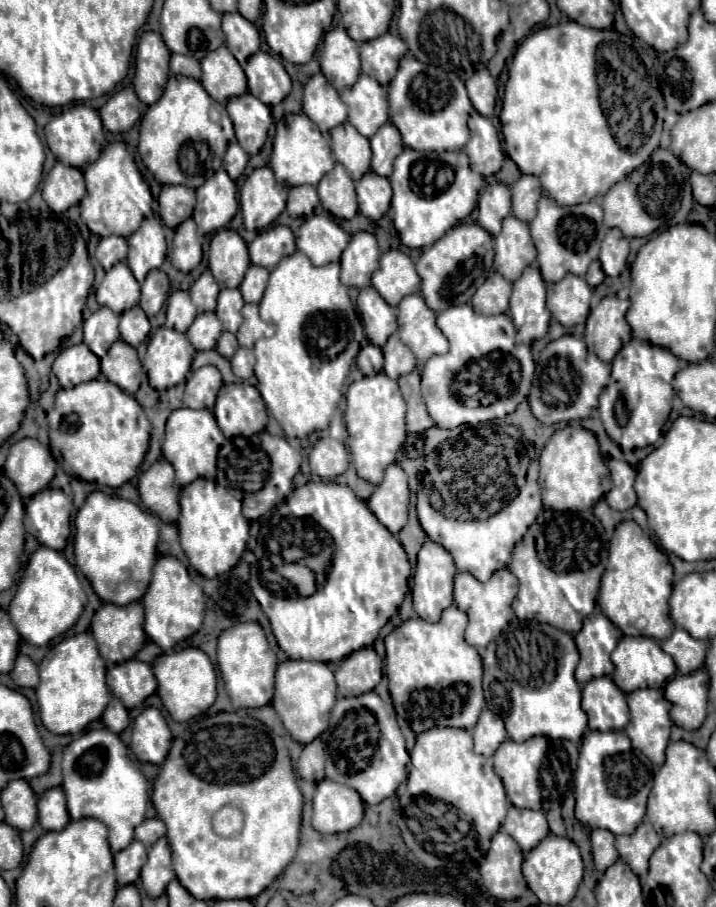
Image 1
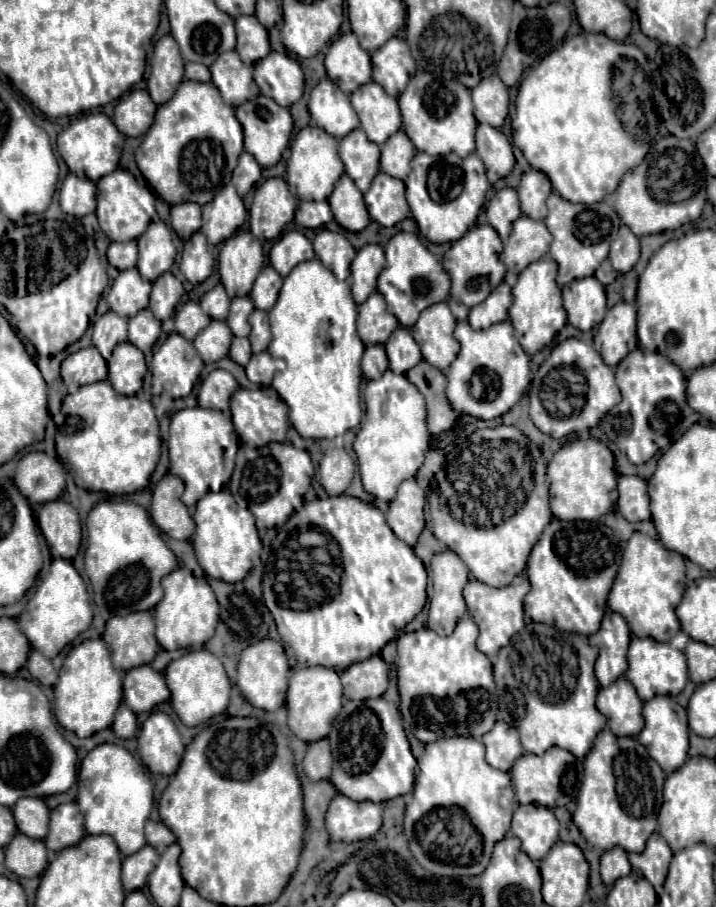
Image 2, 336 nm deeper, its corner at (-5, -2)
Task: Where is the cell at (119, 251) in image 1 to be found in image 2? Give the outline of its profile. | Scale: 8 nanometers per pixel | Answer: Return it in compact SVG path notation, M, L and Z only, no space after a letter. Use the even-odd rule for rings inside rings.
M130 241L130 243L110 243L110 247L108 247L108 261L118 271L126 271L126 269L136 267L136 261L138 261L136 241Z

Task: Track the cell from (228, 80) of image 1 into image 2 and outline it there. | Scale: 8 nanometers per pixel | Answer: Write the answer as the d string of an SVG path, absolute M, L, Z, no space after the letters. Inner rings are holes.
M236 51L220 55L212 63L210 73L212 73L212 83L222 93L222 99L232 107L238 107L260 95L258 85L254 83L252 77L252 69L238 59Z

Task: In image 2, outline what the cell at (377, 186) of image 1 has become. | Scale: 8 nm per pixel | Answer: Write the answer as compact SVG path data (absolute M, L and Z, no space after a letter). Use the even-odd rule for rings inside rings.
M386 173L374 177L370 189L364 193L364 203L370 217L384 227L392 227L408 215L404 183Z

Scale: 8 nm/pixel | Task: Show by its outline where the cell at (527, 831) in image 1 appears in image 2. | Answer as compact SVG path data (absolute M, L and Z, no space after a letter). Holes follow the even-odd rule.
M520 805L512 817L512 833L522 841L522 851L532 861L540 861L558 841L558 819L548 807Z

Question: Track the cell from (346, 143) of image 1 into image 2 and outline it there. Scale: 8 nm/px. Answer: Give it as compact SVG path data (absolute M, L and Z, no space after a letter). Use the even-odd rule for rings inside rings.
M354 129L340 141L340 157L346 165L346 175L362 193L368 191L372 179L378 173L380 147L376 143L370 143L362 129Z

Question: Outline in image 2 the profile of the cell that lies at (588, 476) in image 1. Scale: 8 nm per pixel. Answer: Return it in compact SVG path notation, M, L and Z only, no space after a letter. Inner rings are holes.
M578 439L554 453L548 463L550 509L562 521L594 521L610 513L618 501L612 451L598 439Z

